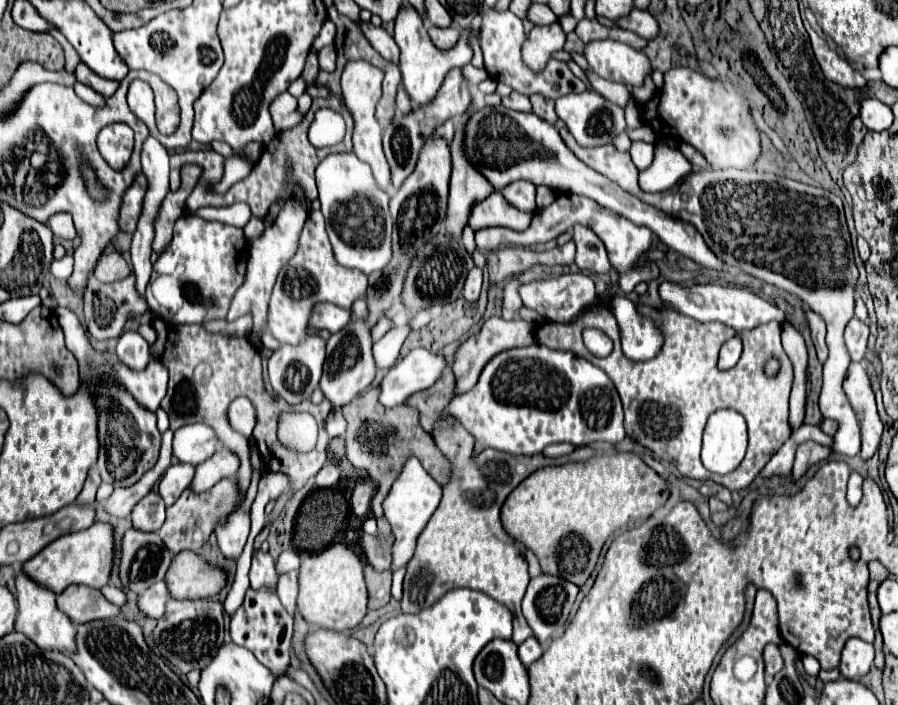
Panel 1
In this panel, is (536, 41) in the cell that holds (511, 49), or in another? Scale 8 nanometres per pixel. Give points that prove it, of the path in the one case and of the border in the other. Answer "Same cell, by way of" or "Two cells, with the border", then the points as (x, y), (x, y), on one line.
Two cells, with the border (527, 34), (525, 44), (522, 48), (522, 56), (523, 61), (534, 72), (542, 71), (552, 58)

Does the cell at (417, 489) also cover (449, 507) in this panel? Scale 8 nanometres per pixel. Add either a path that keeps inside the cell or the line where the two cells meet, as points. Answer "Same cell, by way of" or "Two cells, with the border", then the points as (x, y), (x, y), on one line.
Two cells, with the border (406, 567), (414, 555), (421, 531), (427, 526), (431, 515), (434, 515), (441, 502), (442, 486)

